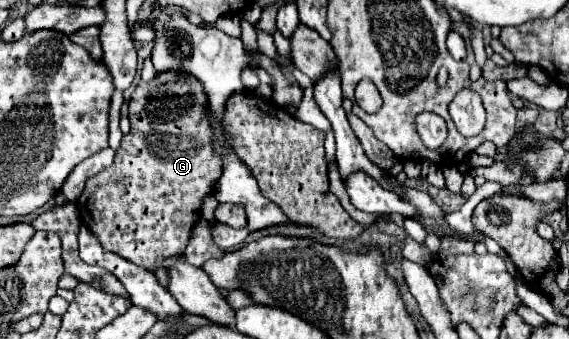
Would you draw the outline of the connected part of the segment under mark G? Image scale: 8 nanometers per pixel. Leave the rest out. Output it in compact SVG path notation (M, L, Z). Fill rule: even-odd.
M174 71L158 73L150 83L140 83L130 99L132 129L122 137L112 167L90 177L78 199L82 221L88 223L102 247L146 269L184 253L190 229L200 217L198 211L202 207L202 197L216 191L222 175L223 161L213 150L212 127L210 119L206 117L204 93L200 91L204 89L192 75Z

